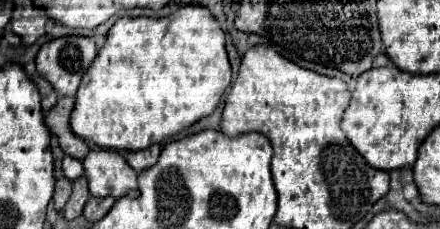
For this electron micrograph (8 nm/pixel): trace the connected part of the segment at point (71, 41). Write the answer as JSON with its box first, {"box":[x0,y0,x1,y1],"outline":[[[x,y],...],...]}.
{"box":[36,35,98,97],"outline":[[[68,35],[68,37],[60,37],[60,39],[52,39],[48,43],[44,43],[38,51],[36,57],[36,71],[40,77],[44,77],[54,91],[60,97],[74,97],[78,91],[78,85],[84,77],[84,73],[88,71],[90,63],[94,61],[98,49],[92,37],[82,37],[82,35]]]}

